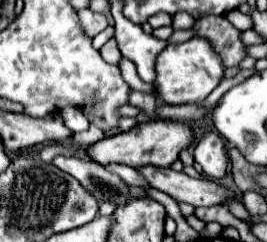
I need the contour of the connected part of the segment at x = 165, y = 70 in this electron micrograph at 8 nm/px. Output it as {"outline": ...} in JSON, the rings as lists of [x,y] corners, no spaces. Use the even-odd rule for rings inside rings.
{"outline":[[[192,37],[186,43],[168,45],[158,57],[156,57],[156,79],[154,79],[154,95],[156,101],[162,101],[166,105],[182,105],[182,103],[200,103],[204,101],[210,91],[222,81],[222,61],[214,53],[212,45],[202,37]]]}

